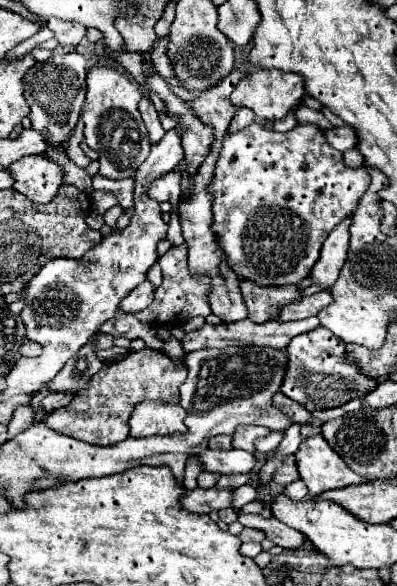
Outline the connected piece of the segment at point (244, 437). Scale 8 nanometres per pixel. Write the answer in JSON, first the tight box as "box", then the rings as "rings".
{"box":[232,425,270,453],"rings":[[[240,425],[234,435],[232,435],[232,445],[236,449],[244,449],[248,453],[254,453],[254,441],[258,437],[266,437],[270,433],[270,429],[260,427],[260,425]]]}

